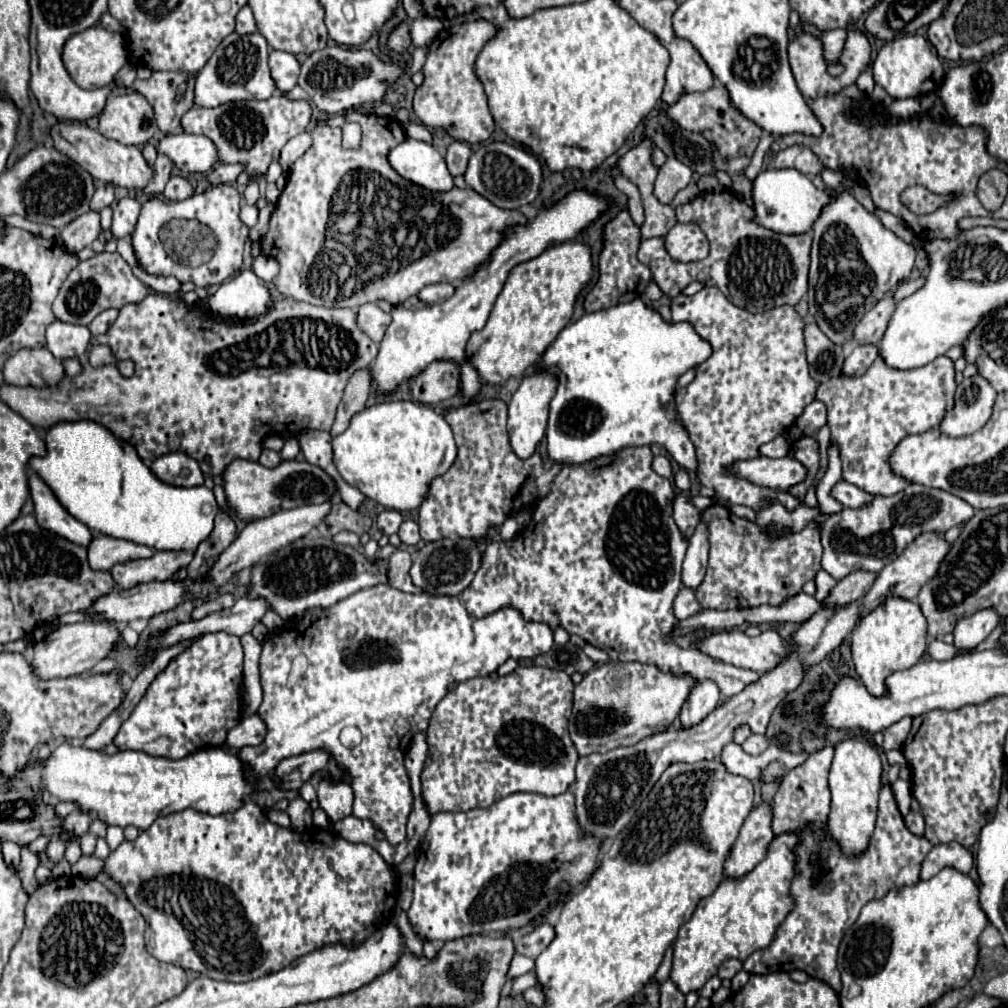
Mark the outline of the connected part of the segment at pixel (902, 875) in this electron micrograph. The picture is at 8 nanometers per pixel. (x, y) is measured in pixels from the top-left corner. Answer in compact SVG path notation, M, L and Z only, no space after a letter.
M821 748L811 754L801 766L787 770L779 782L779 790L773 798L773 832L803 830L801 844L797 846L797 876L791 884L795 908L779 926L775 940L765 950L753 952L743 968L749 974L769 974L775 970L803 970L811 978L827 982L835 992L841 992L841 978L837 972L837 948L843 934L855 924L861 908L875 898L885 896L889 888L911 886L919 882L919 872L925 856L933 848L927 838L911 834L897 808L889 786L881 788L877 826L871 836L869 848L859 856L847 856L839 844L823 830L829 814L829 768L833 760L833 748Z

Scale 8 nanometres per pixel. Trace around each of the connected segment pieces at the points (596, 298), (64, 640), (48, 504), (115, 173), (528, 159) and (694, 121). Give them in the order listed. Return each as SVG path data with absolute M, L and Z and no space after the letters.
M619 210L615 218L611 218L603 226L603 250L599 254L597 266L599 266L599 278L595 286L589 290L589 294L583 300L585 312L595 312L603 308L611 308L619 302L629 302L633 298L639 298L643 290L649 284L649 268L643 266L637 260L637 250L641 244L641 234L635 222L629 216L629 210Z
M105 620L61 624L51 634L47 634L41 642L33 644L33 658L29 660L29 664L35 676L39 676L41 680L69 678L89 670L99 660L107 658L117 640L119 640L119 632L111 624L105 624Z
M37 474L29 476L29 496L31 496L33 506L35 506L33 514L35 514L37 524L41 528L55 532L61 538L67 538L73 544L89 546L89 540L91 540L89 528L85 524L81 524L79 520L75 520L59 504L59 500L53 496L51 488Z
M57 120L57 124L51 126L49 134L51 134L55 150L59 150L61 154L65 154L73 162L77 162L81 168L85 168L93 178L97 178L101 182L125 186L129 190L133 190L133 188L141 190L149 182L151 168L147 166L147 162L137 146L125 146L115 140L109 140L109 138L101 136L97 130L89 128L87 124L75 124L75 122L63 122L63 120Z
M489 142L473 152L469 168L465 172L465 182L469 188L473 188L477 194L485 196L499 208L521 208L523 204L529 204L539 196L541 164L523 148L507 142Z
M715 82L709 90L705 92L691 92L681 96L673 106L669 106L665 110L665 116L673 122L677 122L683 130L689 132L699 132L703 136L707 136L709 142L713 142L721 154L721 158L737 158L737 156L753 156L757 142L763 134L763 130L753 124L751 120L747 120L745 116L741 116L733 104L729 104L729 94L725 92L725 88Z

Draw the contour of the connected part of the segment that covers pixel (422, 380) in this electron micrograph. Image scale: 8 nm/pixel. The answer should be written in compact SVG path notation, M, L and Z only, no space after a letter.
M435 360L409 382L413 400L421 404L437 404L459 392L459 364L451 360Z

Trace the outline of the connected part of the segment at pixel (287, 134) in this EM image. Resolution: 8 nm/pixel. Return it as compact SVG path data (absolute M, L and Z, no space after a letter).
M273 94L267 100L239 100L217 108L193 106L181 120L181 128L189 134L203 134L217 146L217 160L225 164L243 164L251 178L267 172L269 164L279 158L281 148L293 136L301 134L311 122L313 108L309 100L289 100Z

